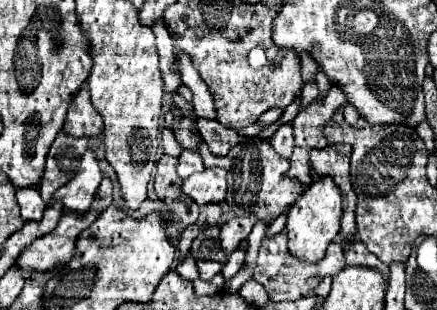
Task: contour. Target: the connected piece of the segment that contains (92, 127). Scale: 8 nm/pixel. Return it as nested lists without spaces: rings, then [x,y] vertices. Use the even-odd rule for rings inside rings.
[[[82,83],[82,87],[78,89],[76,97],[72,99],[72,103],[68,107],[64,131],[74,137],[82,137],[82,135],[92,137],[102,131],[102,125],[104,125],[102,115],[94,109],[94,105],[90,101],[88,83]]]

